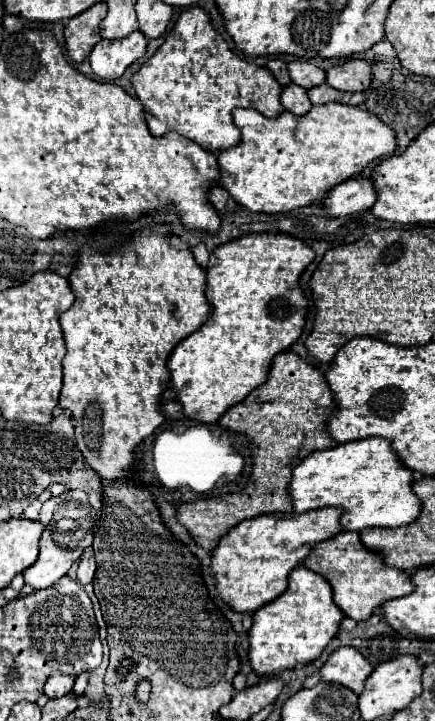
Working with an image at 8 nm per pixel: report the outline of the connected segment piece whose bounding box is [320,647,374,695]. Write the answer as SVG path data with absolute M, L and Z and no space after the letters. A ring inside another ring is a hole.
M340 647L330 655L320 673L324 681L342 683L356 695L360 695L364 691L364 681L368 679L372 669L374 667L354 647Z

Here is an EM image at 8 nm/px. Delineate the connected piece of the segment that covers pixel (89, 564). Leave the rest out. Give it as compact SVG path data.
M82 557L80 559L80 565L78 565L78 581L84 585L84 583L92 583L92 577L94 577L94 569L96 569L96 561L94 557Z

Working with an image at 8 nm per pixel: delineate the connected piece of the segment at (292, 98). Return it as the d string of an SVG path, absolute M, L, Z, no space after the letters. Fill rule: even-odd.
M294 83L282 89L282 105L286 111L290 111L294 115L306 115L312 109L312 103L310 103L306 91Z

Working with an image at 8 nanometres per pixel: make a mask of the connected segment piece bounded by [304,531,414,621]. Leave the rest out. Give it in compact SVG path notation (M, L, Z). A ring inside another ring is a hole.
M342 531L334 539L316 545L316 551L312 551L312 555L304 561L304 567L328 577L334 589L334 603L344 611L346 617L356 621L370 619L372 613L386 601L404 597L414 589L410 575L396 567L388 567L380 553L374 553L362 545L356 531Z

